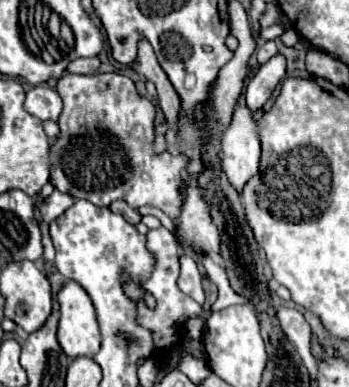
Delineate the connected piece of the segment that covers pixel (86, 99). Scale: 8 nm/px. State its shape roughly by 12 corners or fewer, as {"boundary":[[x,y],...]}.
{"boundary":[[64,74],[50,182],[172,220],[186,158],[120,74]]}

